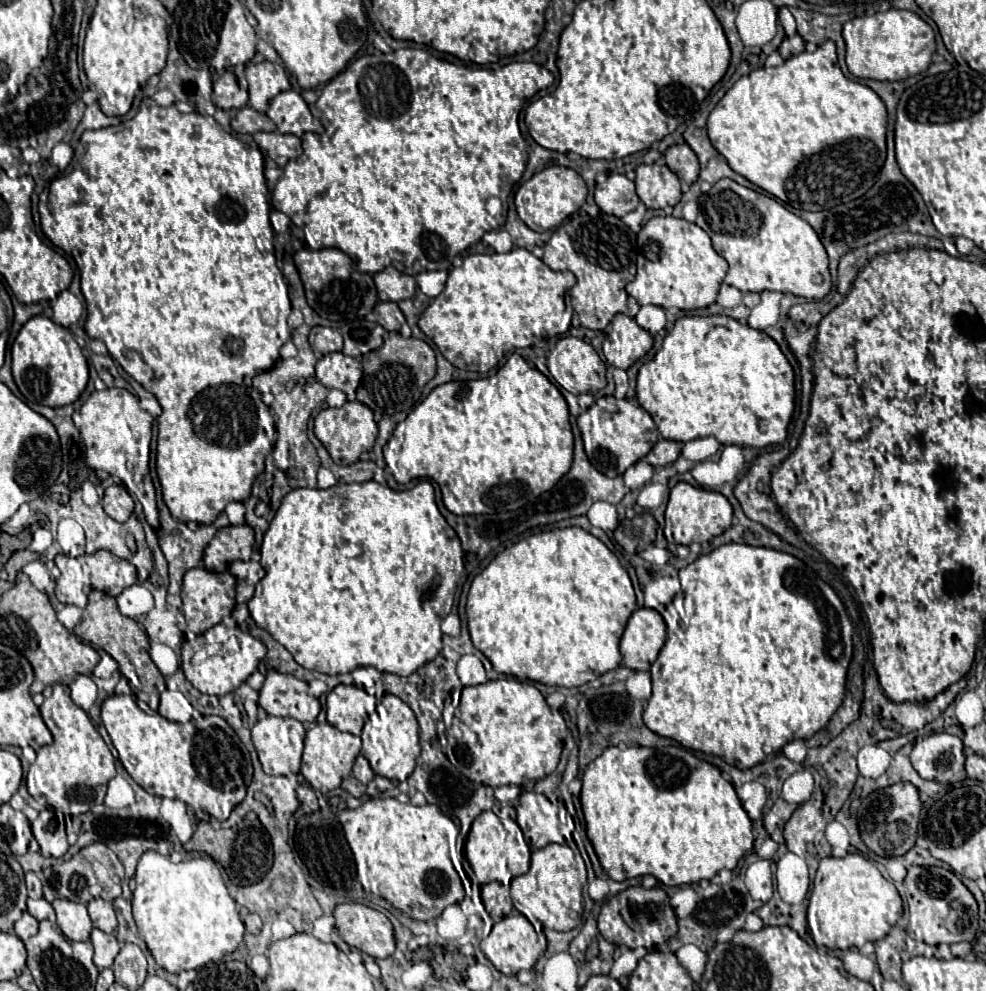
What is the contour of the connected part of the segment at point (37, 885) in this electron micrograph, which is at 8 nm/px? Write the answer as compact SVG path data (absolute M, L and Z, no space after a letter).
M27 872L25 874L25 882L27 882L27 890L29 890L29 898L41 898L41 880L33 874L33 872Z

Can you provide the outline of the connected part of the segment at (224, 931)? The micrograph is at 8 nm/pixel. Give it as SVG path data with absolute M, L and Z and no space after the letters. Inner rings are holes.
M169 839L169 854L161 856L155 850L145 852L145 856L141 856L137 864L137 876L135 876L137 888L131 901L133 918L137 924L139 938L147 944L155 962L167 972L201 968L211 960L219 960L225 954L235 952L243 940L245 926L239 916L235 900L229 896L227 886L221 880L218 864L211 858L197 858L198 856L200 855L187 852L181 844L176 848Z

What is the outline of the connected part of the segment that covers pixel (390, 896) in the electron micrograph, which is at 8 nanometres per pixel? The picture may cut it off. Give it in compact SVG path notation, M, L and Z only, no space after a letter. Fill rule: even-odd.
M394 797L369 798L355 810L343 810L339 812L339 822L345 830L345 838L351 846L353 858L355 858L355 868L357 868L357 880L363 884L363 888L369 890L381 898L385 898L389 904L405 912L413 920L435 920L441 916L441 912L457 904L465 898L465 890L461 884L461 878L457 870L453 868L452 857L458 857L457 846L463 846L471 826L463 826L459 820L453 822L459 827L459 834L453 843L447 846L447 834L443 830L445 816L435 804L423 804L415 806L409 802L399 802Z

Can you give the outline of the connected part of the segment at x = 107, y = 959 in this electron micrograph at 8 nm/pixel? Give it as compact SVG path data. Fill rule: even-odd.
M95 928L95 930L91 932L91 942L93 942L93 946L95 946L95 958L93 958L95 966L97 966L99 970L111 968L111 966L113 966L113 960L115 960L115 956L117 956L117 952L119 952L119 942L117 942L117 938L115 938L113 934L107 934L107 932L101 932L101 930Z

